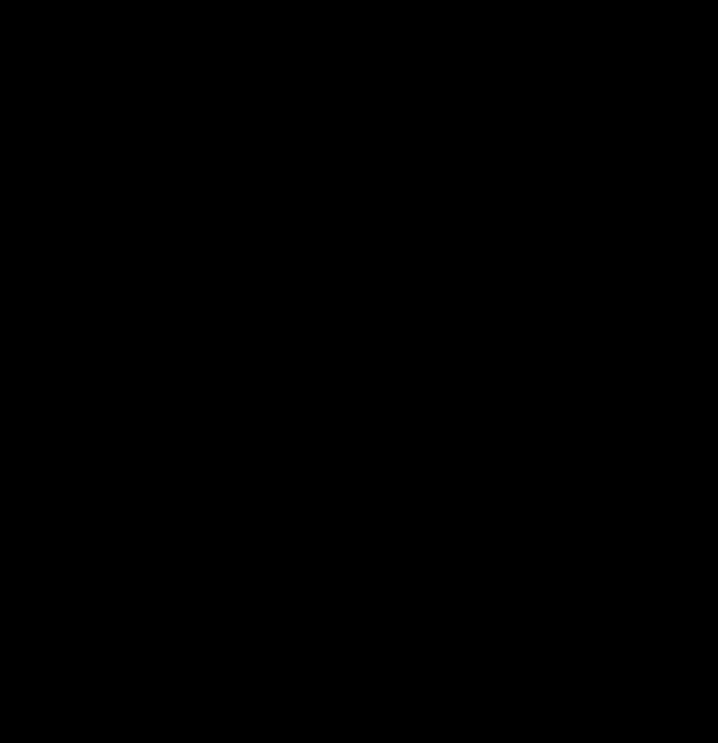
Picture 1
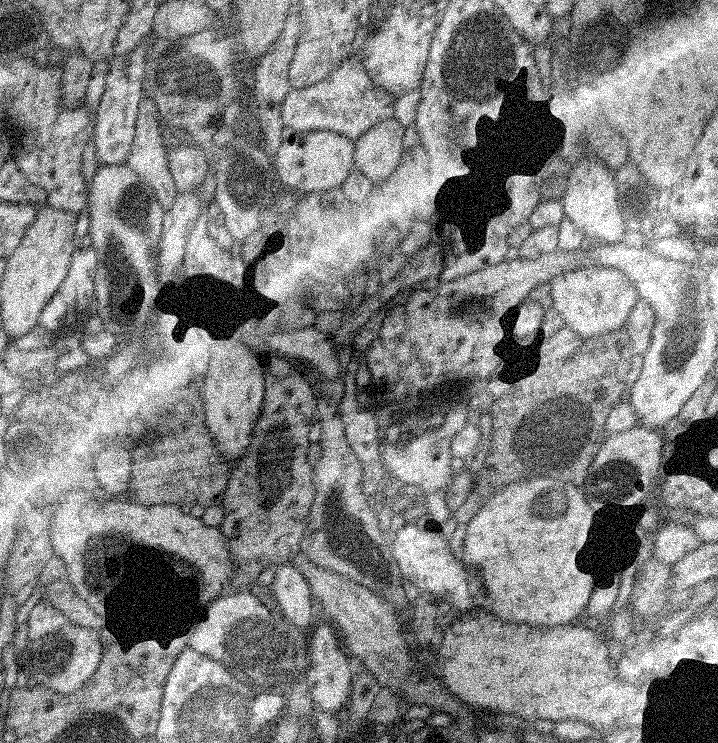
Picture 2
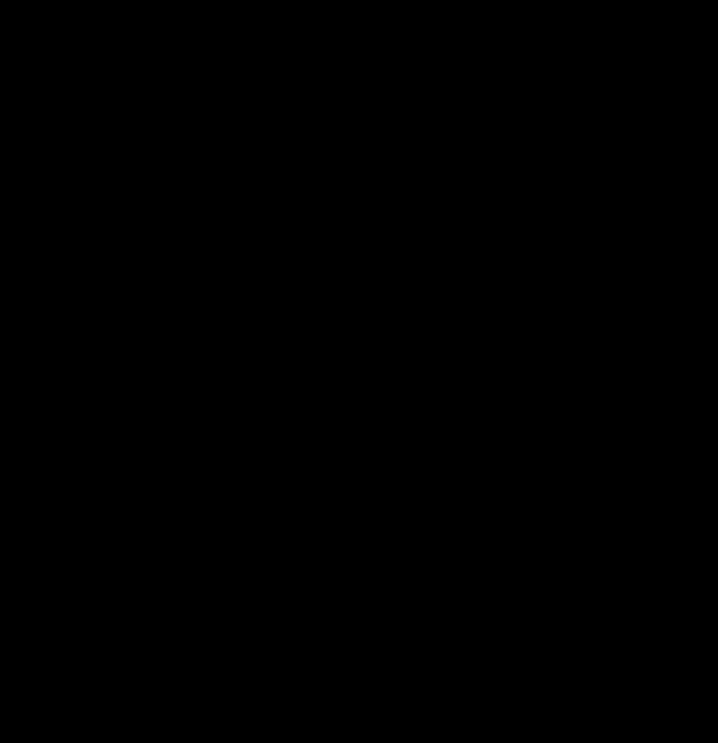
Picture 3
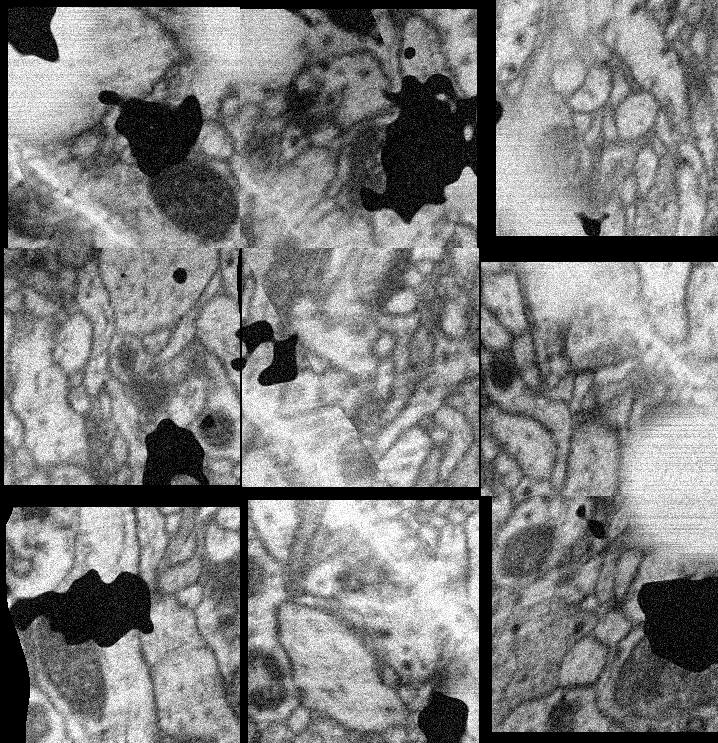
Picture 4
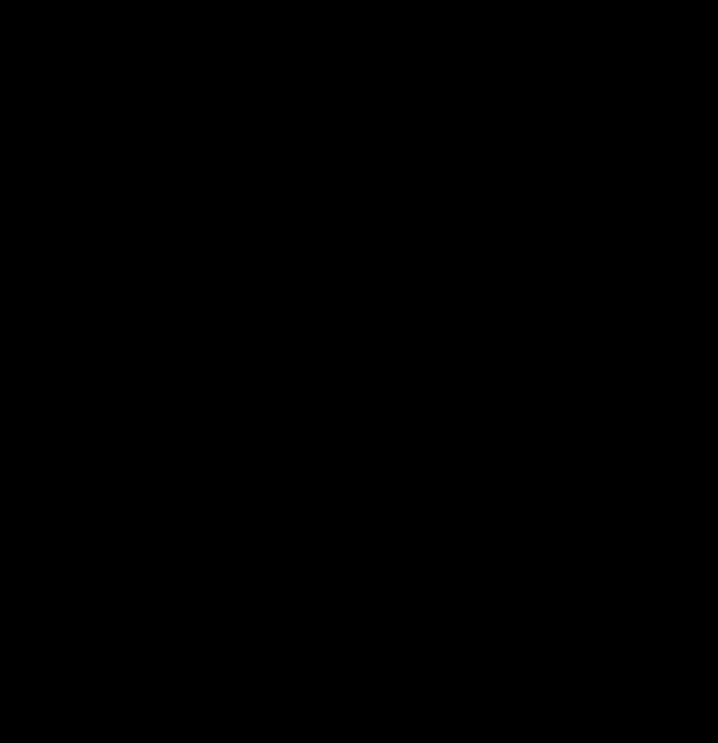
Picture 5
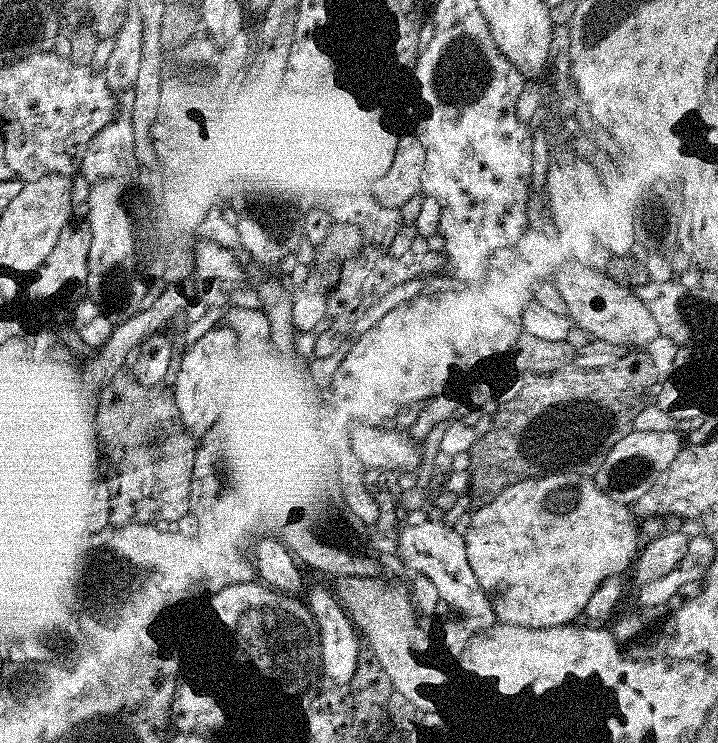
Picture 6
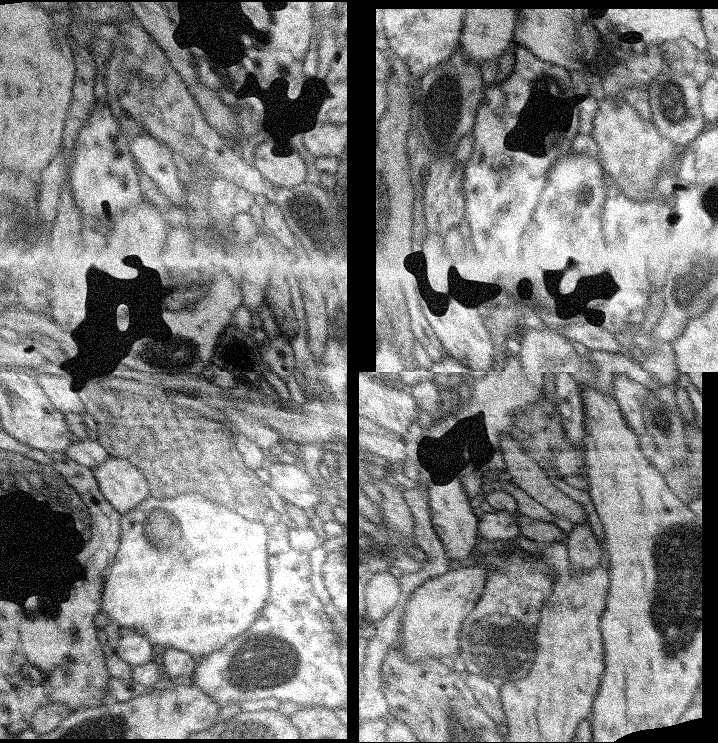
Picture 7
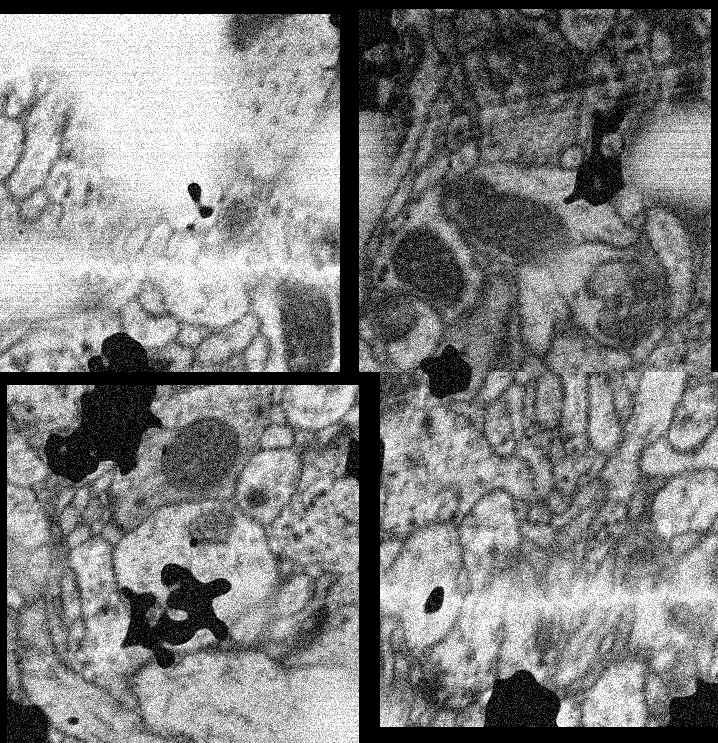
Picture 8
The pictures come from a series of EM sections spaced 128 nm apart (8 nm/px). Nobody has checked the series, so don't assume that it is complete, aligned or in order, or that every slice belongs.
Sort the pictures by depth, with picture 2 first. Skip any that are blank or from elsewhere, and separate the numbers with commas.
2, 6, 8, 7, 4

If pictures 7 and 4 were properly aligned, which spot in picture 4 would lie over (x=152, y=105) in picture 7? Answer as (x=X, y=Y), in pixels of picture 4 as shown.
(x=32, y=284)

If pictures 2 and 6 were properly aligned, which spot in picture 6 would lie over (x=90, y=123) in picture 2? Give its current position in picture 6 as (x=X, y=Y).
(x=89, y=117)

